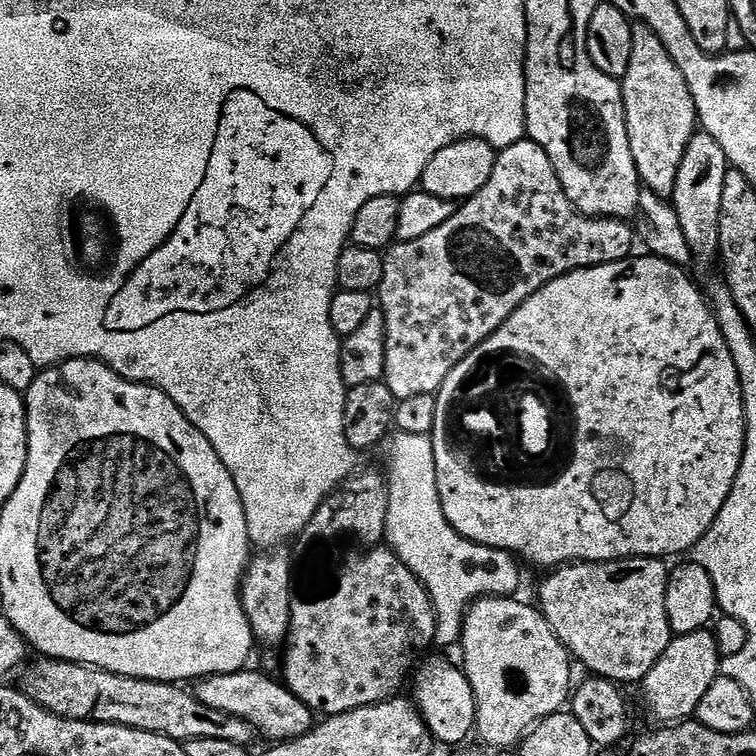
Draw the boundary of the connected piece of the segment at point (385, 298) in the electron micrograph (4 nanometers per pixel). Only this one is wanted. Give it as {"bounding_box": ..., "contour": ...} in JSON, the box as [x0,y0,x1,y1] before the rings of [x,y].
{"bounding_box":[378,138,637,400],"contour":[[[525,138],[514,142],[514,146],[499,149],[494,162],[494,170],[490,170],[490,182],[486,182],[486,186],[482,186],[482,190],[478,190],[478,194],[463,201],[457,207],[454,218],[449,218],[447,222],[442,222],[442,226],[430,230],[430,234],[422,234],[422,238],[414,238],[414,242],[393,243],[383,253],[384,269],[382,270],[382,282],[378,289],[378,311],[386,318],[384,384],[390,386],[390,394],[394,394],[396,400],[415,398],[417,394],[439,392],[440,387],[446,382],[450,370],[454,370],[454,366],[458,366],[458,362],[462,362],[462,358],[466,358],[466,354],[470,354],[470,350],[474,350],[479,344],[486,342],[486,338],[500,329],[506,322],[506,318],[510,318],[510,314],[514,314],[514,310],[518,310],[518,306],[522,306],[522,302],[526,302],[526,298],[530,298],[535,292],[542,290],[542,286],[546,286],[554,278],[566,275],[567,272],[577,272],[583,268],[593,268],[627,260],[633,255],[632,247],[637,247],[637,244],[637,233],[629,221],[612,220],[609,216],[583,216],[581,212],[577,212],[576,207],[570,202],[570,198],[566,198],[566,194],[562,190],[562,182],[558,182],[558,174],[550,162],[550,158],[546,158],[546,150],[542,150],[542,146]]]}

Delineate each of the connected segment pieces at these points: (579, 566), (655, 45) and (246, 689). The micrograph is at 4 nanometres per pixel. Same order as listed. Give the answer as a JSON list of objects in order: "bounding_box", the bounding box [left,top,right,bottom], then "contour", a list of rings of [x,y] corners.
[{"bounding_box":[540,556,674,686],"contour":[[[631,556],[628,560],[606,560],[602,564],[577,562],[549,571],[540,584],[541,614],[550,622],[554,634],[564,643],[573,661],[585,664],[591,675],[611,680],[621,686],[639,685],[650,670],[666,654],[666,646],[674,638],[670,618],[666,614],[666,586],[669,565],[654,556]]]},{"bounding_box":[620,23,698,198],"contour":[[[633,23],[630,42],[630,70],[622,77],[620,86],[624,99],[626,130],[630,134],[630,154],[638,166],[641,185],[661,198],[671,198],[674,182],[678,182],[678,166],[690,138],[698,131],[696,103],[678,70],[678,62],[666,54],[666,46],[650,26]]]},{"bounding_box":[194,672,314,742],"contour":[[[227,672],[221,676],[205,676],[195,685],[194,695],[202,706],[210,706],[210,710],[222,710],[222,714],[234,714],[234,718],[242,718],[257,733],[260,732],[268,739],[268,742],[283,742],[302,738],[314,727],[314,713],[308,709],[302,698],[295,696],[279,679],[271,680],[260,672]]]}]

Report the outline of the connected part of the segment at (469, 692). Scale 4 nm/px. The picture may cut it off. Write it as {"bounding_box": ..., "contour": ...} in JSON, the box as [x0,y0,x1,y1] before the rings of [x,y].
{"bounding_box":[410,655,476,748],"contour":[[[429,655],[416,669],[412,676],[410,693],[416,710],[437,743],[444,743],[454,748],[463,745],[468,736],[472,736],[476,727],[476,703],[473,688],[463,669],[452,664],[442,656]]]}

